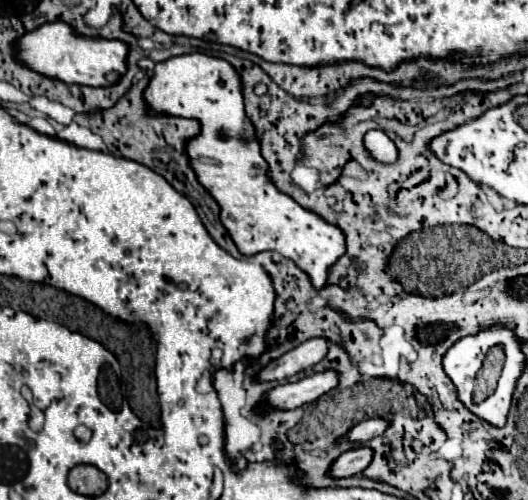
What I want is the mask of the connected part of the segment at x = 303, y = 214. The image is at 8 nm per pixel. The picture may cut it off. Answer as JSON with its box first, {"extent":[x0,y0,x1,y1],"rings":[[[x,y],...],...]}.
{"extent":[143,53,347,289],"rings":[[[203,53],[177,55],[177,57],[171,57],[171,59],[155,65],[155,73],[153,73],[151,83],[143,97],[145,97],[151,113],[167,113],[167,115],[175,115],[175,117],[191,117],[191,119],[201,121],[201,133],[189,141],[187,153],[189,153],[191,167],[195,169],[199,183],[221,205],[221,221],[227,227],[229,235],[233,237],[237,249],[243,255],[255,255],[255,253],[269,251],[269,249],[279,251],[285,257],[289,257],[293,263],[297,263],[297,267],[301,271],[305,271],[309,275],[315,289],[323,289],[329,279],[329,269],[347,251],[345,235],[337,225],[327,223],[315,211],[301,207],[289,195],[281,193],[275,187],[275,183],[269,179],[267,161],[261,157],[259,139],[255,137],[253,123],[249,121],[249,117],[245,113],[241,77],[237,77],[237,69],[233,69],[233,65],[229,65],[229,61],[225,61],[225,59],[209,57]]]}

